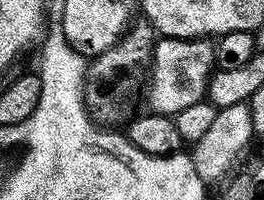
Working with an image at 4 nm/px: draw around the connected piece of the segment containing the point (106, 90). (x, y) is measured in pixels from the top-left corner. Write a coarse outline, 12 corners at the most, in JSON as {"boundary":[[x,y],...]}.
{"boundary":[[139,21],[90,62],[86,110],[117,125],[152,64],[157,35]]}

